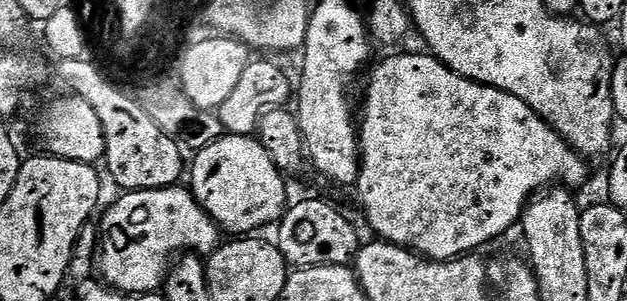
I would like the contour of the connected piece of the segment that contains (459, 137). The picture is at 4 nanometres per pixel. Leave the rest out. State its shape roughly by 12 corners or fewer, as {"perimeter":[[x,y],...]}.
{"perimeter":[[431,53],[371,67],[355,193],[421,258],[479,251],[584,155]]}

